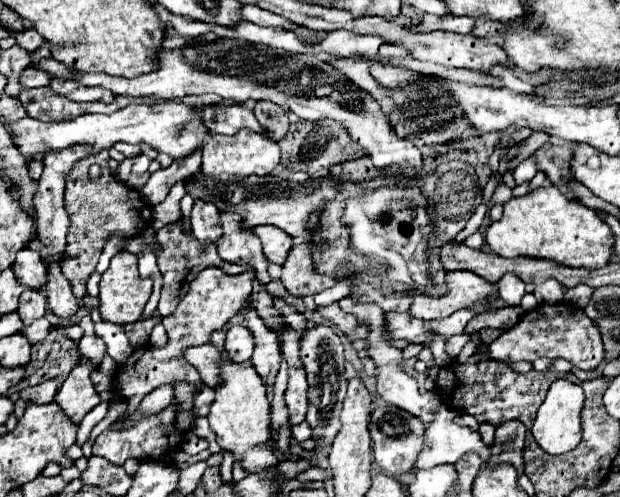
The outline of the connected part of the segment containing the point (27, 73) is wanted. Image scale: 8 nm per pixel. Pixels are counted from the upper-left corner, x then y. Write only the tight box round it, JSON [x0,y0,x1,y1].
[19,68,51,88]

